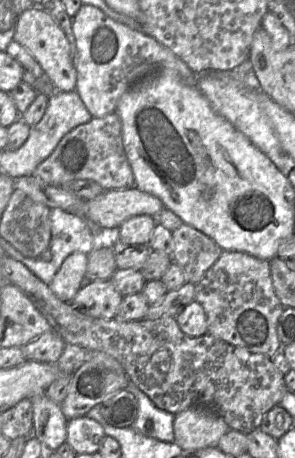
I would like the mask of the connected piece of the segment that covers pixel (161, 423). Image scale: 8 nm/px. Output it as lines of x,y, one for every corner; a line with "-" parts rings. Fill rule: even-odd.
132,382
125,388
138,402
138,414
131,426
135,431
163,442
174,441
174,415
157,408
151,399

